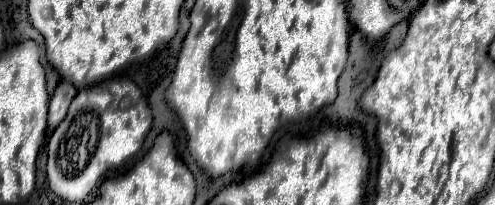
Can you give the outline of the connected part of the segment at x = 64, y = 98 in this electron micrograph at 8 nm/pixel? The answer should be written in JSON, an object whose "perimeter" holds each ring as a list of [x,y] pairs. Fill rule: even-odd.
{"perimeter":[[[61,82],[55,92],[53,92],[53,98],[49,102],[49,130],[55,130],[55,126],[65,118],[67,114],[67,108],[71,104],[71,100],[75,98],[77,90],[73,84],[69,82]]]}

